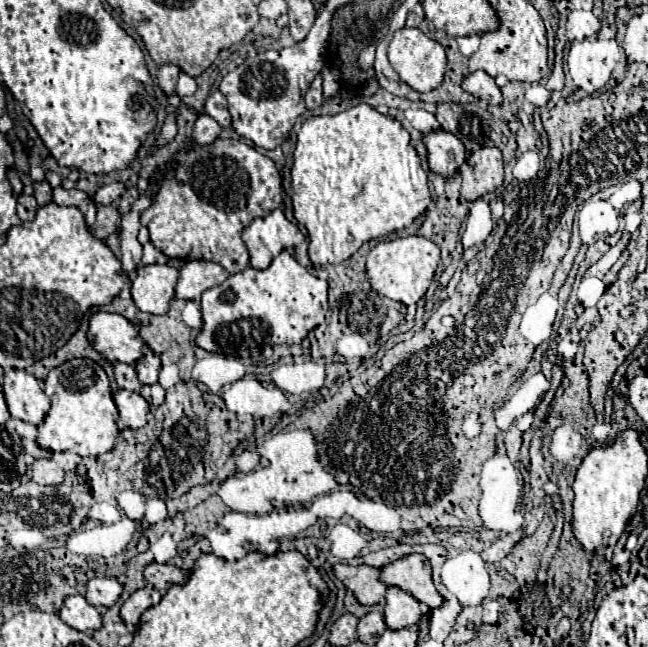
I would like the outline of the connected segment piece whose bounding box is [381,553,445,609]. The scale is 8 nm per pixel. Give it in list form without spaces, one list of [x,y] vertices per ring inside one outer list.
[[[407,555],[399,561],[393,561],[391,565],[381,569],[381,581],[385,585],[401,587],[403,591],[411,593],[417,601],[429,605],[431,609],[437,609],[443,605],[443,597],[433,585],[431,579],[431,563],[423,555]]]

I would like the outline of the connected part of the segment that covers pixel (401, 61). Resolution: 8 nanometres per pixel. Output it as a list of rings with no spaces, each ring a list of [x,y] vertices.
[[[409,27],[395,31],[395,35],[389,43],[389,63],[393,65],[393,69],[397,71],[401,81],[419,93],[437,89],[443,83],[443,75],[447,71],[445,49],[437,41],[423,35],[419,29],[409,29]]]

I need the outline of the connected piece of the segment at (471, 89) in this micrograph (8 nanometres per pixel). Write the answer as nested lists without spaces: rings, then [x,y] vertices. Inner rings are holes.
[[[475,71],[469,73],[463,79],[463,89],[471,95],[475,95],[477,99],[489,103],[489,105],[501,105],[503,97],[501,97],[501,89],[497,87],[495,79],[491,75],[487,75],[485,71]]]

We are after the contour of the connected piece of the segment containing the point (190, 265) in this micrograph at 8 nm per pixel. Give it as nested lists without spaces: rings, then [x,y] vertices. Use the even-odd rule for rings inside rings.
[[[187,261],[179,269],[179,281],[175,287],[175,297],[177,299],[193,299],[199,301],[203,291],[223,283],[229,277],[229,273],[211,261]]]

